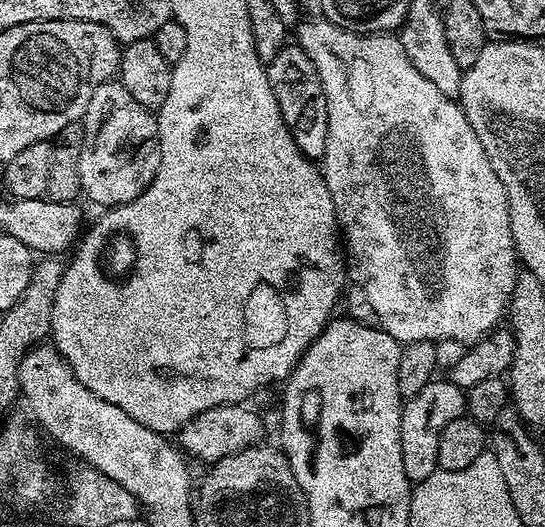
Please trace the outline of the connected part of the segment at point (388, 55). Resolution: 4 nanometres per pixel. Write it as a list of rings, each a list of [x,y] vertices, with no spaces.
[[[322,17],[312,18],[309,22],[312,23],[303,21],[298,24],[297,43],[305,53],[309,53],[309,61],[317,65],[317,73],[325,89],[329,121],[321,170],[329,197],[333,197],[333,209],[339,222],[341,243],[345,248],[345,271],[350,282],[365,289],[365,297],[369,297],[373,313],[377,313],[379,318],[378,326],[401,345],[435,343],[440,339],[452,339],[468,345],[479,342],[502,324],[499,322],[504,322],[515,282],[521,274],[521,263],[517,258],[509,221],[505,185],[501,185],[497,173],[493,173],[493,165],[489,165],[489,157],[485,149],[481,149],[481,141],[477,141],[477,133],[473,133],[473,125],[469,125],[462,107],[452,96],[441,93],[441,89],[437,89],[423,74],[413,69],[413,61],[405,57],[405,49],[398,37],[391,33],[358,35]]]

